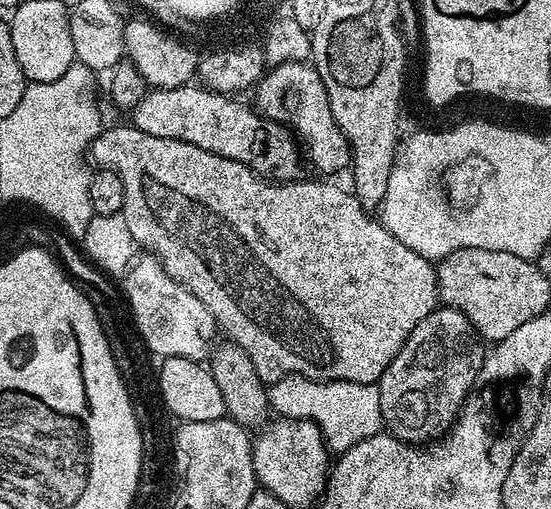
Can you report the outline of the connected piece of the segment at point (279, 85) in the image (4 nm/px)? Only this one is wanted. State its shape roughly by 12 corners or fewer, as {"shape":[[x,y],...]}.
{"shape":[[312,63],[255,85],[256,111],[292,129],[317,171],[350,167],[349,143]]}

